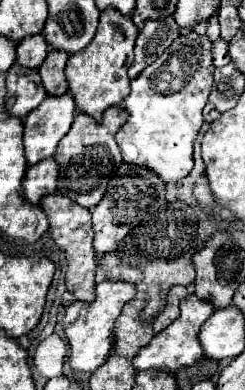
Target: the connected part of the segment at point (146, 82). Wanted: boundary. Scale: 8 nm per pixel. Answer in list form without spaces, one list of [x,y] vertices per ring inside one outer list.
[[[180,34],[172,46],[166,48],[166,54],[160,54],[142,74],[130,80],[130,94],[124,102],[124,108],[128,112],[126,124],[118,130],[116,142],[122,150],[122,158],[128,164],[136,166],[146,166],[150,170],[156,170],[156,174],[162,176],[162,180],[168,182],[178,182],[184,178],[192,166],[192,144],[198,134],[198,130],[204,124],[202,118],[202,108],[206,106],[208,94],[212,90],[212,74],[214,74],[214,64],[212,64],[212,40],[208,36],[200,34]]]

